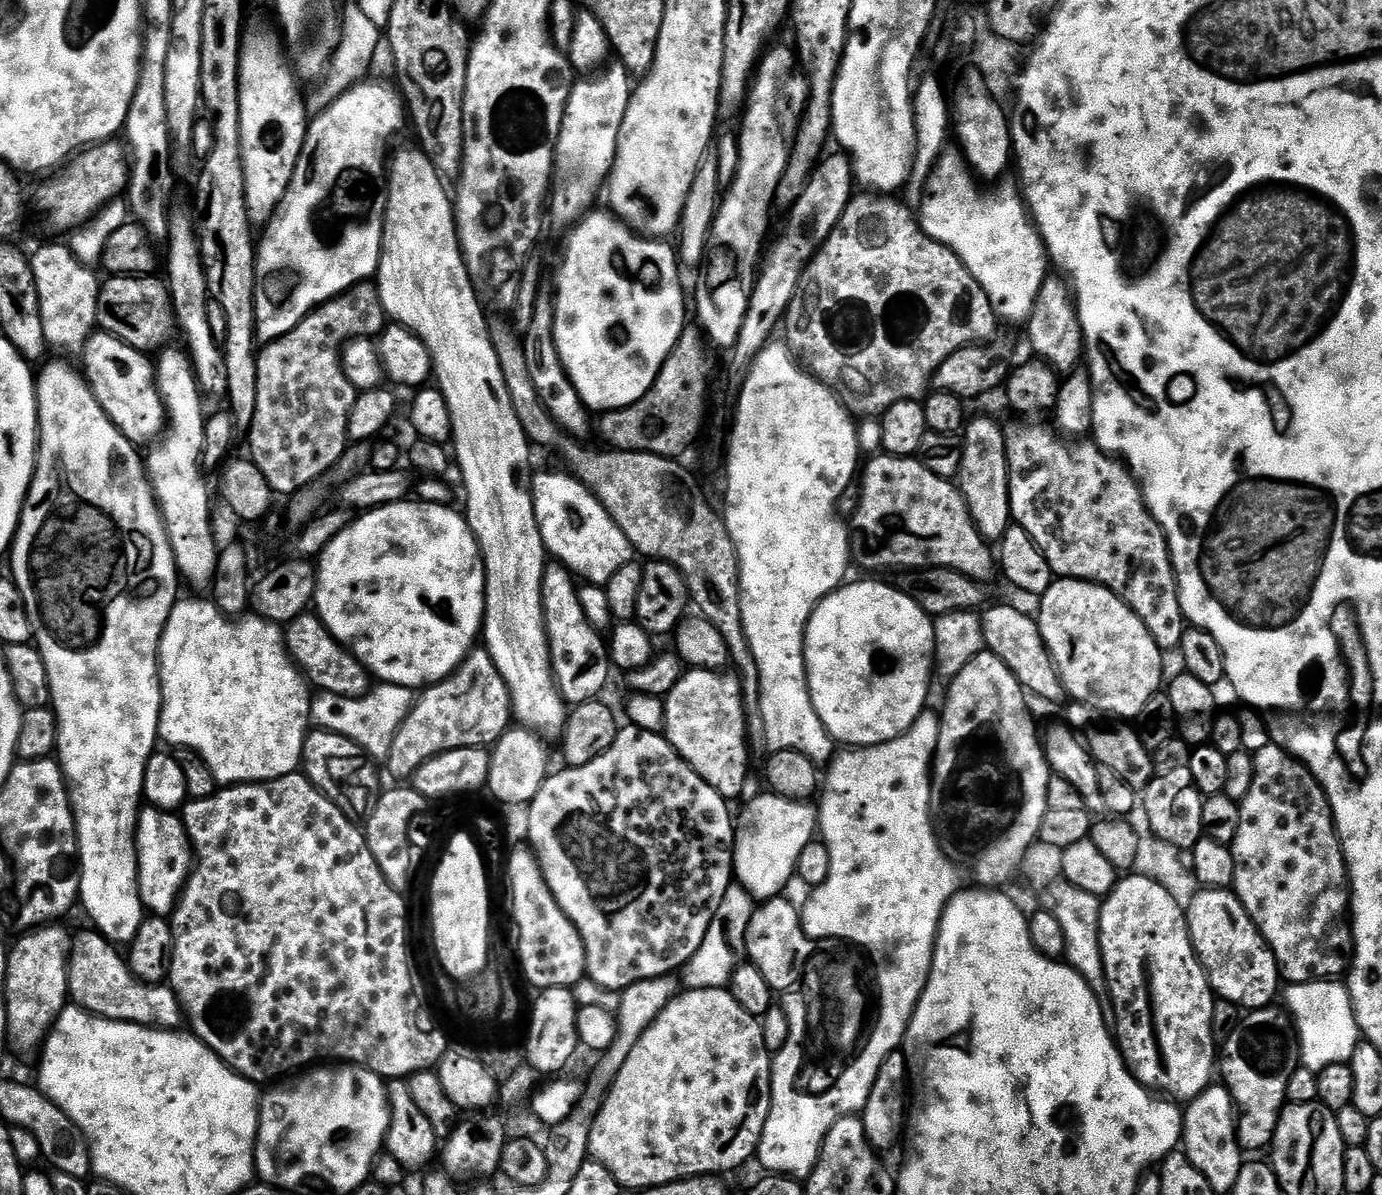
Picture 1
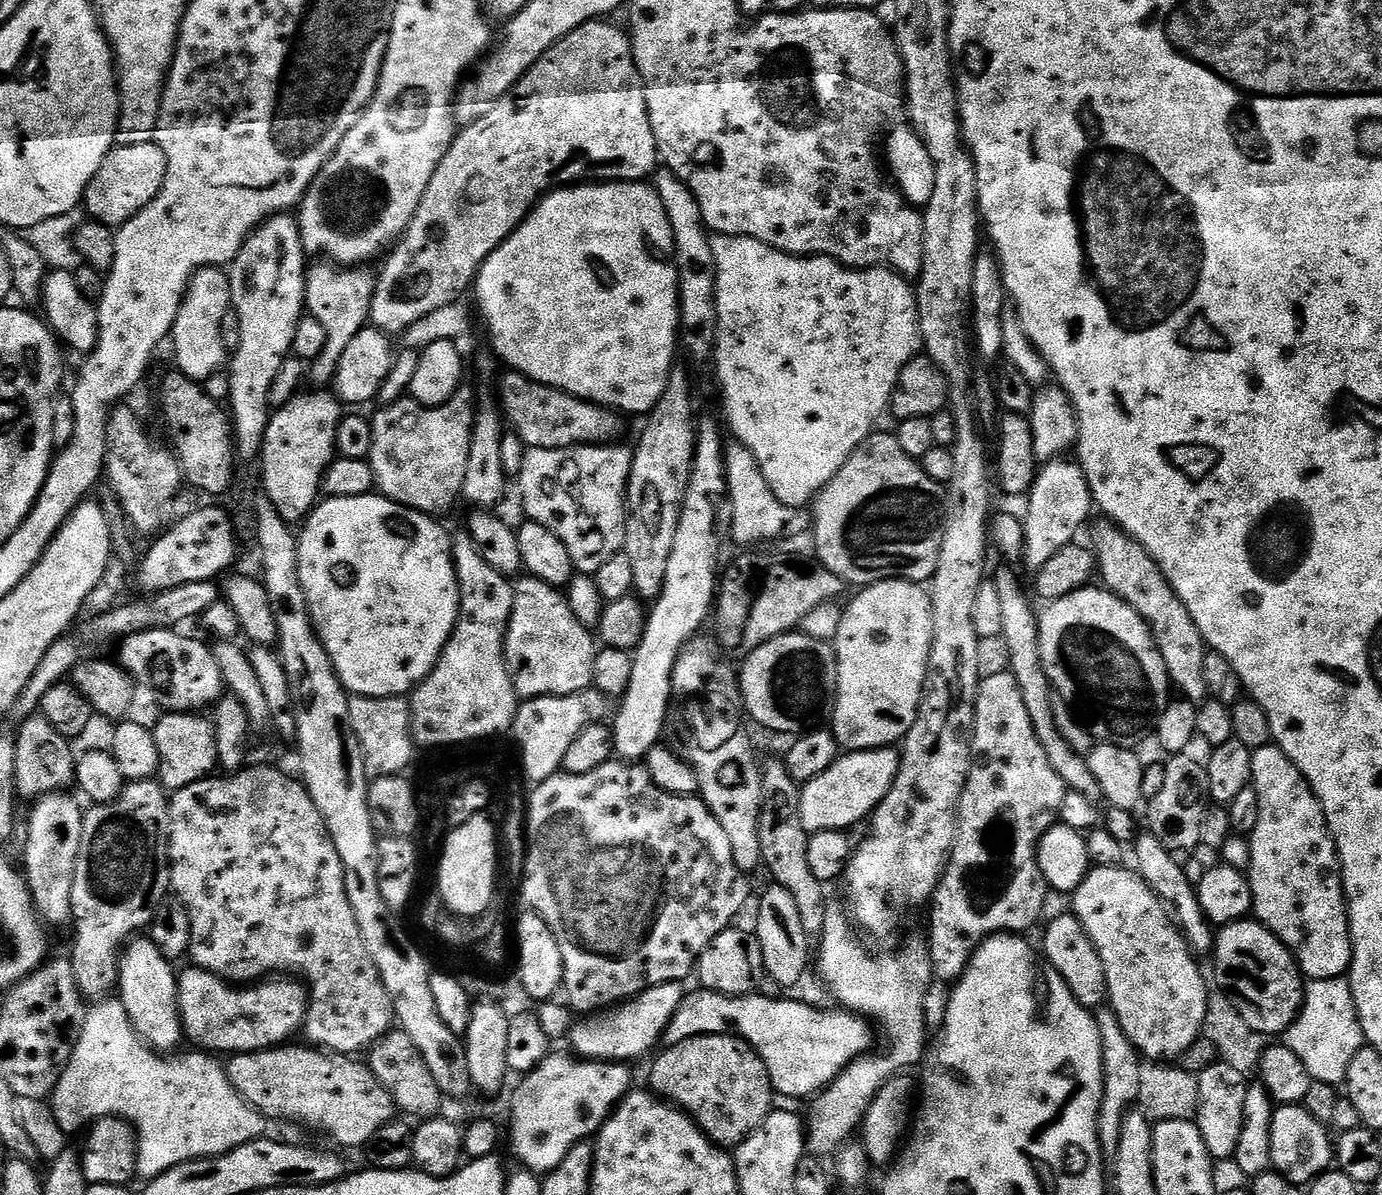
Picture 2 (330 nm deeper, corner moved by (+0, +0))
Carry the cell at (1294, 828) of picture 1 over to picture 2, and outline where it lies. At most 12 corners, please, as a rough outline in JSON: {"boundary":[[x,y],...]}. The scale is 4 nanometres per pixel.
{"boundary":[[1278,747],[1252,752],[1255,919],[1307,979],[1351,969],[1340,858]]}

